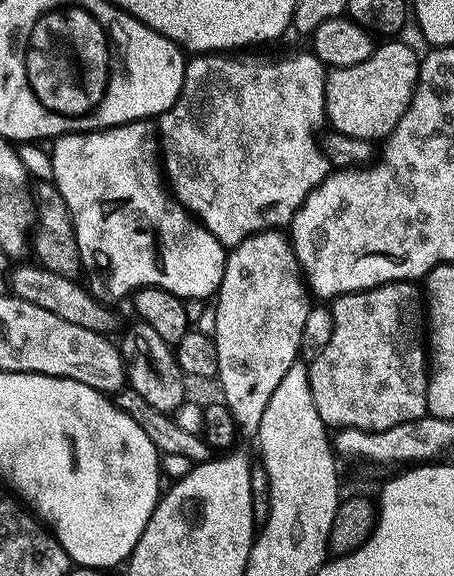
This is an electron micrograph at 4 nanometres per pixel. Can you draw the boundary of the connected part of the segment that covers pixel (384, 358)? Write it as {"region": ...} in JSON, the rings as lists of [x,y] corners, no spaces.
{"region":[[[416,283],[384,284],[370,292],[339,296],[331,311],[337,326],[349,324],[349,352],[326,351],[312,361],[319,418],[330,429],[354,428],[363,432],[383,432],[416,420],[424,420],[429,411],[427,371],[427,332],[423,327],[423,292]]]}

